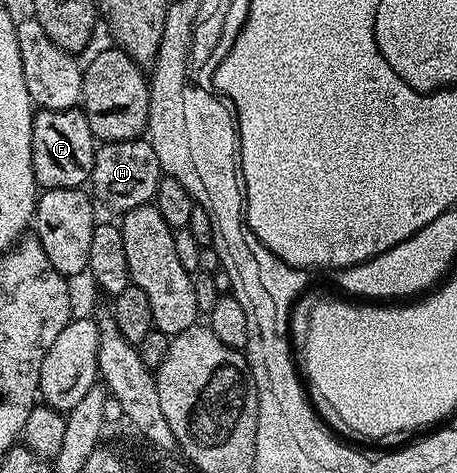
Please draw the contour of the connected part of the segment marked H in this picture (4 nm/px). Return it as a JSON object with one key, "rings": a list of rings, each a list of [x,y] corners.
{"rings":[[[138,138],[127,141],[109,141],[100,143],[95,150],[95,161],[91,171],[90,187],[95,187],[94,195],[100,196],[108,209],[119,208],[120,213],[150,204],[155,199],[157,186],[163,181],[164,170],[157,162],[157,150],[153,150],[151,141]]]}

